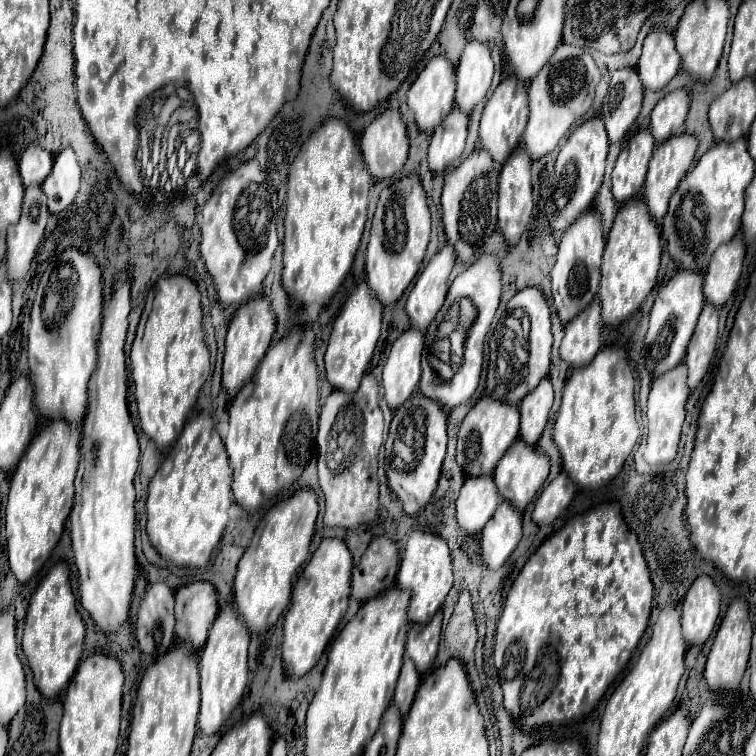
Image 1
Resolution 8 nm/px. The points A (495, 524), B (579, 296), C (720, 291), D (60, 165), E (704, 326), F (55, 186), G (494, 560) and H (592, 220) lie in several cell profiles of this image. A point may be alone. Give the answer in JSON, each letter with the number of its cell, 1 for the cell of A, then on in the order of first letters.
{"A":1,"B":2,"C":3,"D":4,"E":5,"F":4,"G":1,"H":2}

